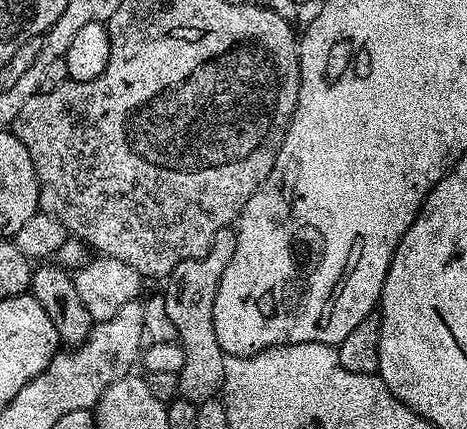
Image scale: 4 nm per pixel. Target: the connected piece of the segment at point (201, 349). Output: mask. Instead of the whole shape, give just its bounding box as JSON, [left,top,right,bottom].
[163,226,237,404]

